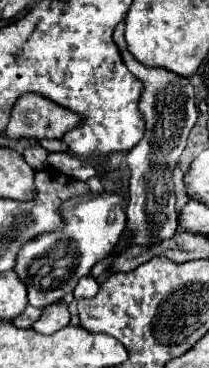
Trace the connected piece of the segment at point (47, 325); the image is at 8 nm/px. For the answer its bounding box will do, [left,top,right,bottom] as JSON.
[31,304,69,334]

